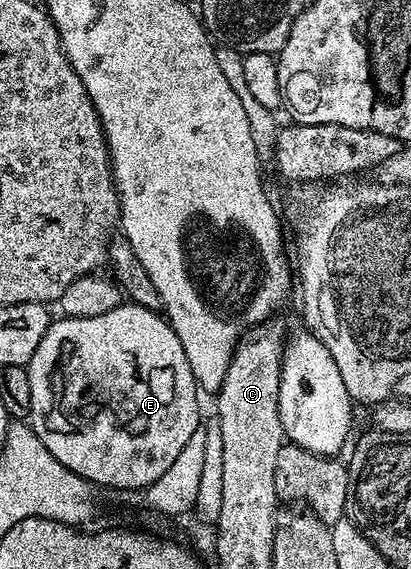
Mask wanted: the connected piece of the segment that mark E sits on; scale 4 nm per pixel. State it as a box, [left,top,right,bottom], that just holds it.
[26,304,201,492]

